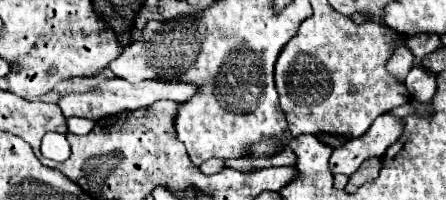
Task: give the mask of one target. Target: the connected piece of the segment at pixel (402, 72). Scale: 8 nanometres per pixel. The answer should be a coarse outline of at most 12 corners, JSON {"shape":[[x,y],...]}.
{"shape":[[402,43],[386,67],[394,77],[406,79],[412,55]]}

